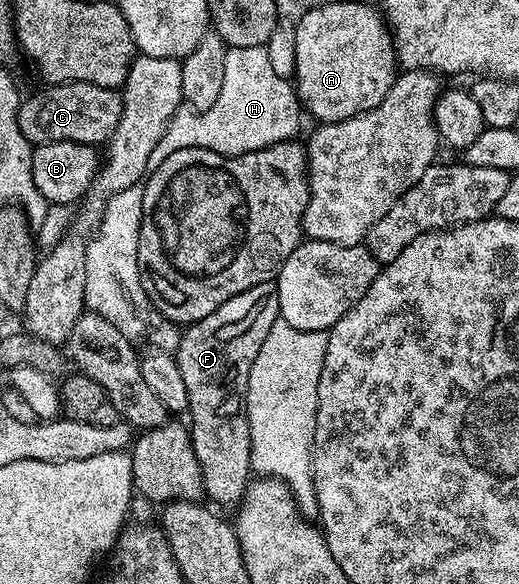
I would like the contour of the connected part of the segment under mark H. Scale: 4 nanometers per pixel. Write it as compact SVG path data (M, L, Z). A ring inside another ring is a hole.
M266 46L230 48L225 56L225 81L221 83L217 104L198 112L190 108L179 109L165 128L165 136L157 140L157 148L153 148L155 158L149 160L160 162L159 158L181 152L179 146L171 146L171 138L183 142L183 148L205 148L228 156L251 154L278 142L292 141L298 135L295 133L299 130L299 114L301 103L295 87L288 79L273 72Z

